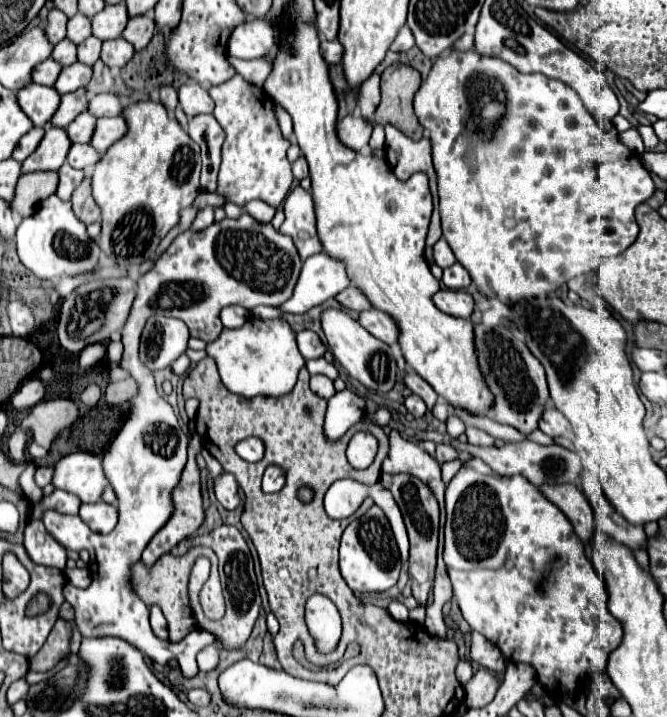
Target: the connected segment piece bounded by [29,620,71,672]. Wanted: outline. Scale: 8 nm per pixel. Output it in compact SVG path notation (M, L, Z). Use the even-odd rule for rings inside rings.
M57 620L53 626L47 642L43 648L29 660L29 668L35 672L47 672L51 670L61 658L69 656L69 640L71 640L71 628L65 628L65 620Z

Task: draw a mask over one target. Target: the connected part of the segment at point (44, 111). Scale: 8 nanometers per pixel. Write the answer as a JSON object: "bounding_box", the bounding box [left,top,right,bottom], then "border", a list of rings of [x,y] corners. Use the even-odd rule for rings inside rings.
{"bounding_box":[17,84,59,126],"border":[[[29,84],[17,92],[17,102],[21,110],[29,116],[33,126],[45,126],[59,106],[59,94],[51,86]]]}

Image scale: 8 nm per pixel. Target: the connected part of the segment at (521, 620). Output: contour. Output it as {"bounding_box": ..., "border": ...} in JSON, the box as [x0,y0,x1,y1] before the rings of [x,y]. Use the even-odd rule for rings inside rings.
{"bounding_box":[443,458,623,698],"border":[[[471,458],[471,460],[463,462],[461,470],[457,472],[457,476],[447,486],[445,502],[447,502],[447,522],[445,522],[443,560],[447,564],[447,572],[451,584],[453,584],[453,598],[459,604],[461,614],[467,620],[467,624],[473,630],[481,632],[489,642],[493,642],[503,652],[503,656],[509,662],[525,662],[525,664],[533,666],[535,672],[537,672],[537,682],[553,698],[561,698],[565,694],[573,694],[579,688],[577,684],[579,684],[579,680],[583,676],[603,674],[605,672],[605,666],[607,666],[609,654],[619,646],[619,642],[623,638],[623,628],[621,628],[621,622],[617,622],[617,618],[613,618],[613,614],[609,614],[609,608],[607,608],[609,592],[607,592],[605,580],[601,580],[597,576],[597,570],[593,568],[591,560],[585,556],[583,542],[573,532],[573,526],[567,520],[567,516],[553,502],[545,500],[545,496],[527,478],[521,478],[521,476],[513,476],[513,478],[495,476],[491,472],[491,468],[485,462],[477,460],[477,458]]]}

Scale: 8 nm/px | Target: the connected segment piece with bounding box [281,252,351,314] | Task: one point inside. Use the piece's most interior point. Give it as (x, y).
(321, 277)

